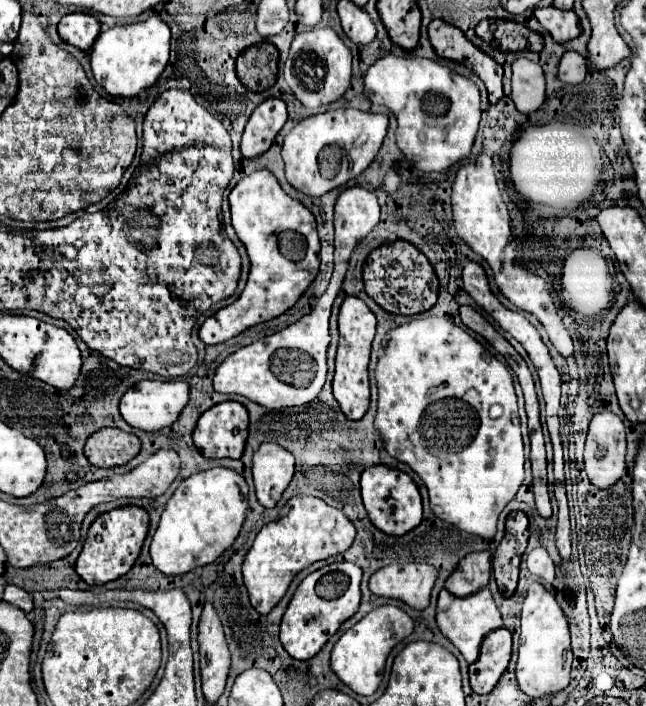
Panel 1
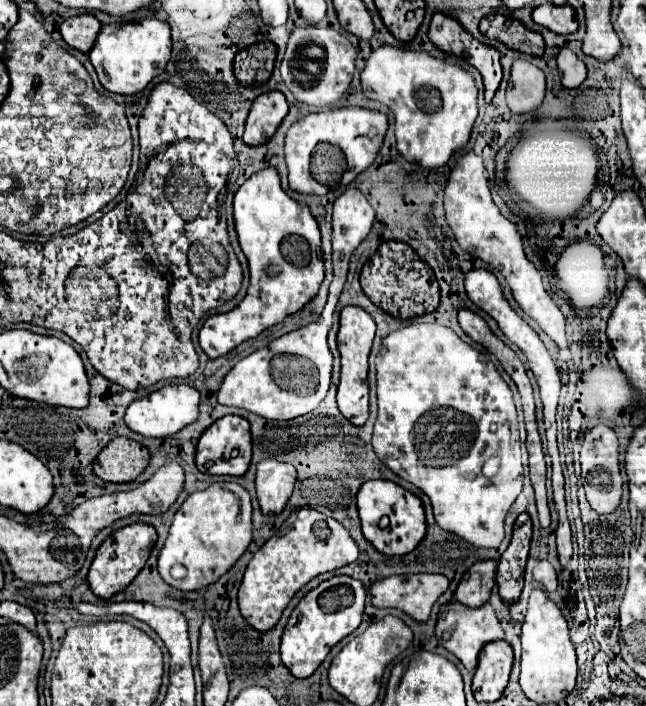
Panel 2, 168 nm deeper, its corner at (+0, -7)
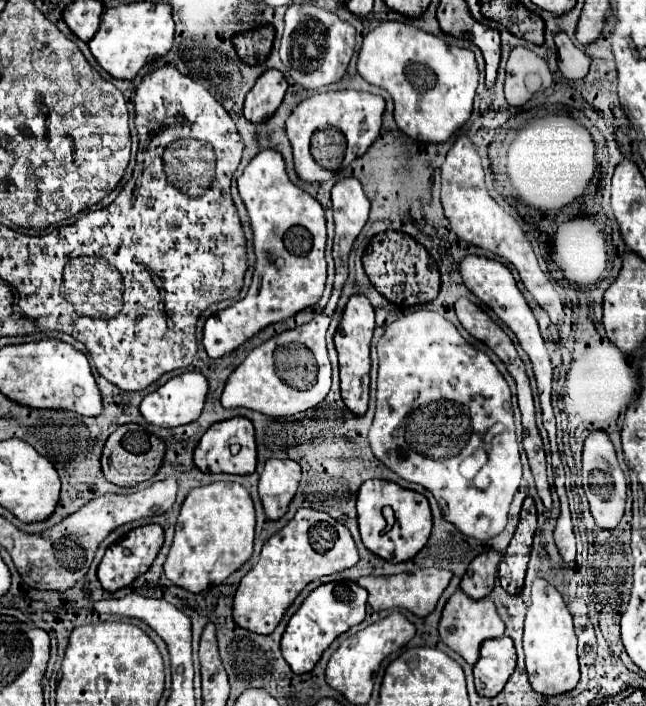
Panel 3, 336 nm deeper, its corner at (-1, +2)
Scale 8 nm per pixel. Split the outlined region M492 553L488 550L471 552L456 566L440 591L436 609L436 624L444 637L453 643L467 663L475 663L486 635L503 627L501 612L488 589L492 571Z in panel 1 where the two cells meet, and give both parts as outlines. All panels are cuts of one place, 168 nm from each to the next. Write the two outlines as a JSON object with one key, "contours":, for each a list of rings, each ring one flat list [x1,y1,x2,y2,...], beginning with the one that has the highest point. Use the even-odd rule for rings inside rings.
{"contours":[[[471,552,456,566,445,581,445,589,456,597,468,597,488,586,492,571,492,553]],[[486,586,468,597,456,597,445,588,439,594,435,615,437,627,440,628,442,635,453,643,467,663,475,663,486,635,503,627,501,612,494,602,490,589]]]}

